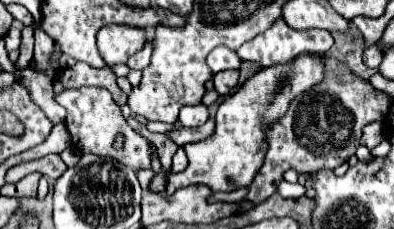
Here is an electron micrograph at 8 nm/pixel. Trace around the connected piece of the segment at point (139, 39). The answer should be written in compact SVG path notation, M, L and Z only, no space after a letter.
M125 24L103 26L97 34L97 46L107 66L125 64L127 58L139 52L147 40L149 36L145 28L125 26Z

